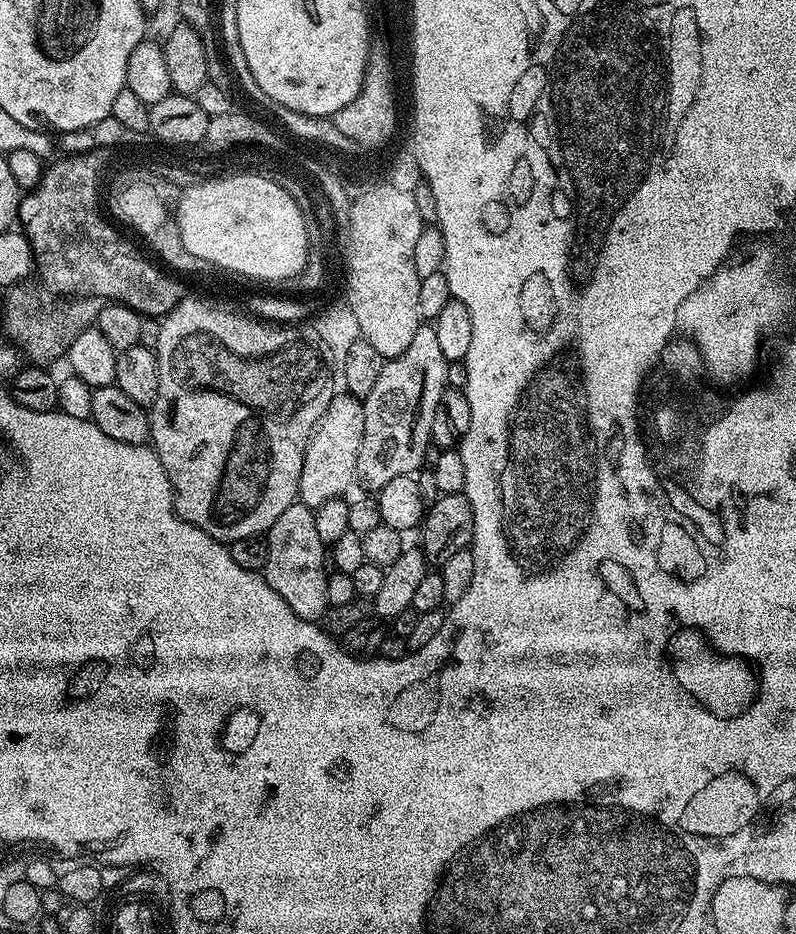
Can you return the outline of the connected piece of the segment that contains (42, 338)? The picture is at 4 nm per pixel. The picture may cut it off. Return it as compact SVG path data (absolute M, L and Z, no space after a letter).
M33 264L30 276L13 284L5 293L4 314L2 322L6 337L20 352L21 355L35 367L51 367L52 363L67 355L70 343L78 338L82 330L91 327L97 314L103 308L105 297L100 292L60 292L59 289L52 289L51 284L44 280L44 275L40 272L40 265Z

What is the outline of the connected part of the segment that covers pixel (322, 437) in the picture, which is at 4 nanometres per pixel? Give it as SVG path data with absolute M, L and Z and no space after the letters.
M347 390L337 391L330 398L330 406L322 414L308 440L306 454L302 462L299 503L315 510L322 502L341 499L356 480L358 466L358 446L362 446L364 429L364 401L359 396L351 396Z

